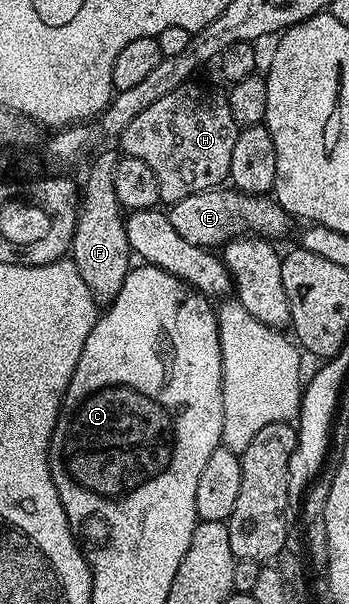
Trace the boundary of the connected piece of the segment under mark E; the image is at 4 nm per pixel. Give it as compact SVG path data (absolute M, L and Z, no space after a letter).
M218 187L187 195L187 199L179 199L179 203L168 206L167 212L171 227L175 227L181 238L187 239L187 243L206 247L221 247L235 237L249 234L266 239L278 239L277 237L288 231L291 224L289 214L272 196L240 193L232 187Z

